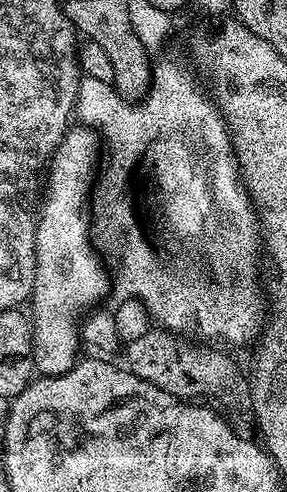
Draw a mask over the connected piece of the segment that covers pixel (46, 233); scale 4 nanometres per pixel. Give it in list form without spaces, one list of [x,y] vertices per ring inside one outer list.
[[[83,126],[69,127],[62,142],[56,147],[56,153],[52,156],[46,172],[42,203],[39,205],[36,218],[36,273],[30,297],[32,363],[35,371],[41,376],[57,376],[70,370],[72,365],[77,363],[76,347],[81,347],[82,341],[78,335],[76,313],[83,313],[99,305],[96,303],[110,292],[110,272],[90,239],[90,224],[86,219],[86,205],[89,203],[90,193],[94,188],[94,177],[98,172],[96,155],[99,157],[101,152],[98,137],[92,129]]]

